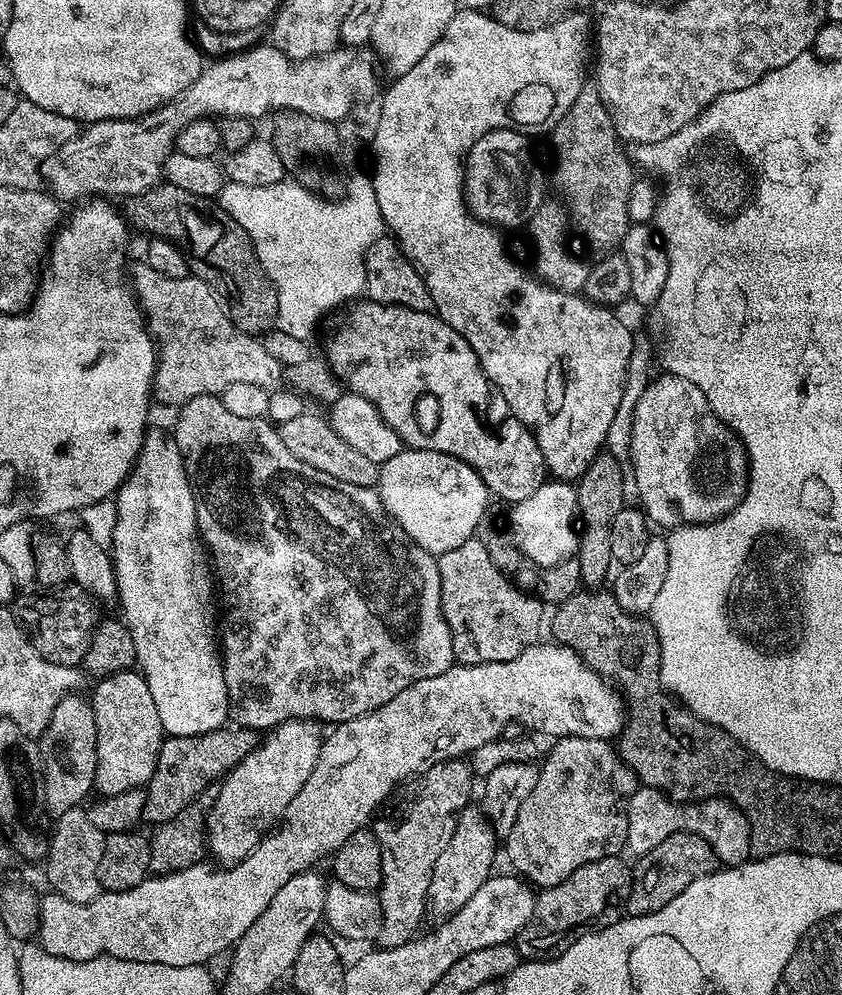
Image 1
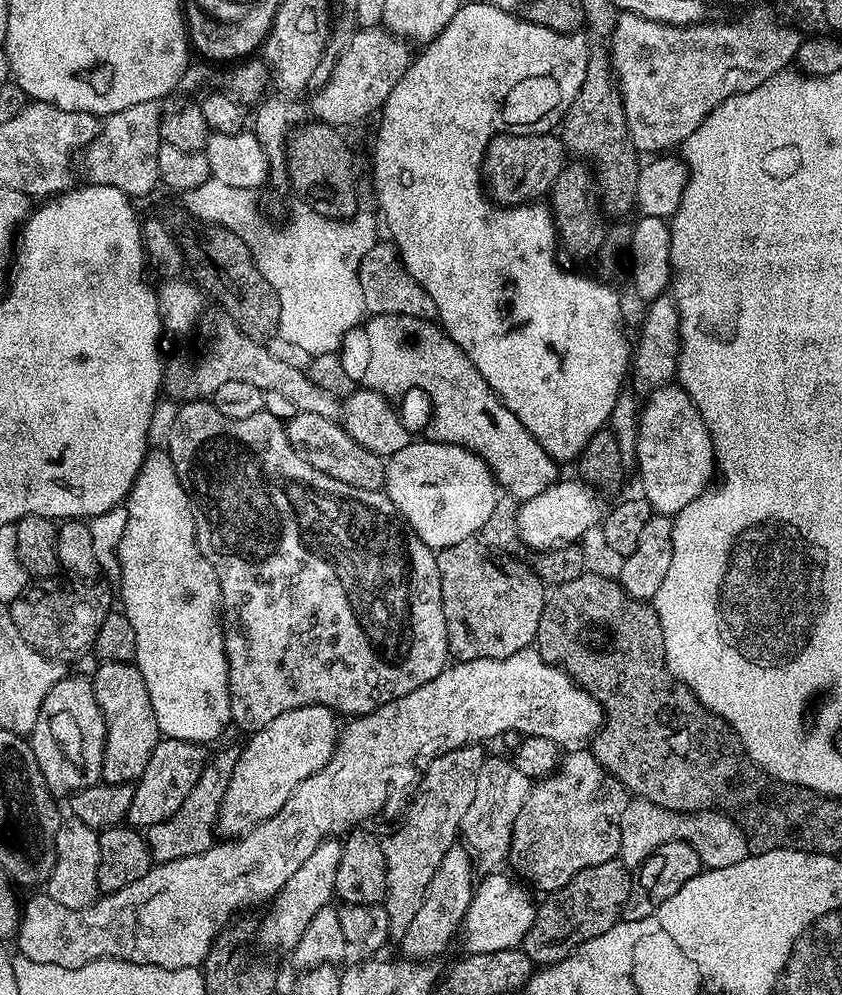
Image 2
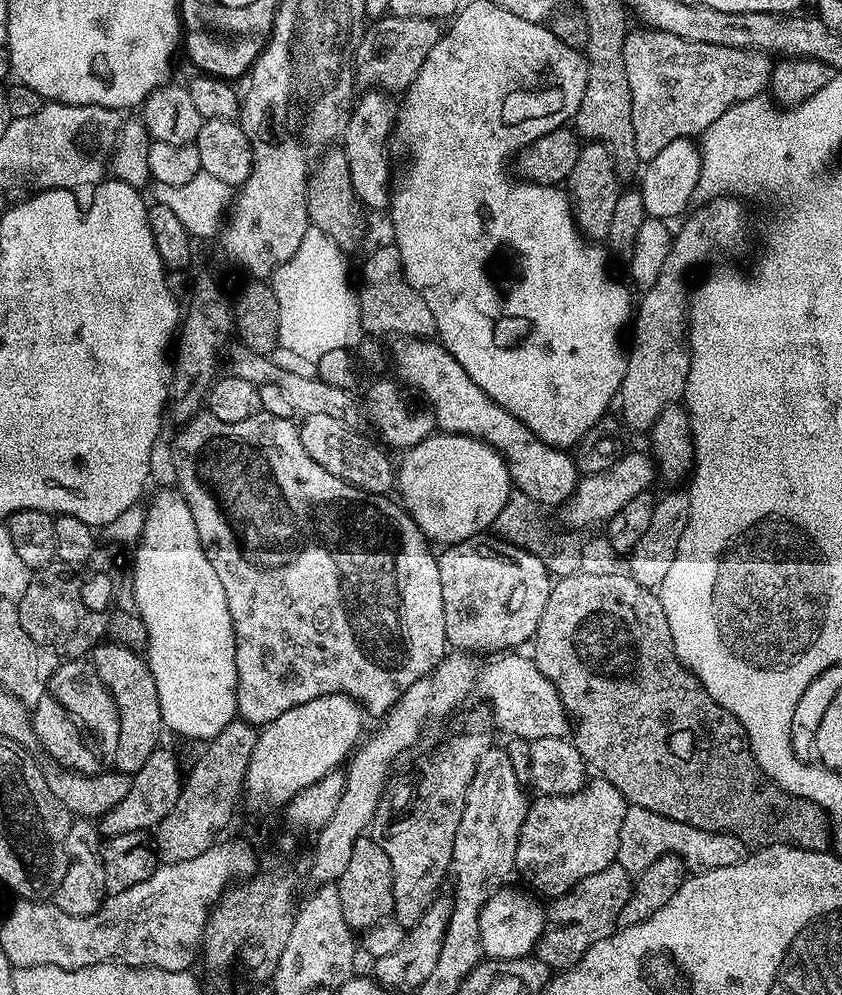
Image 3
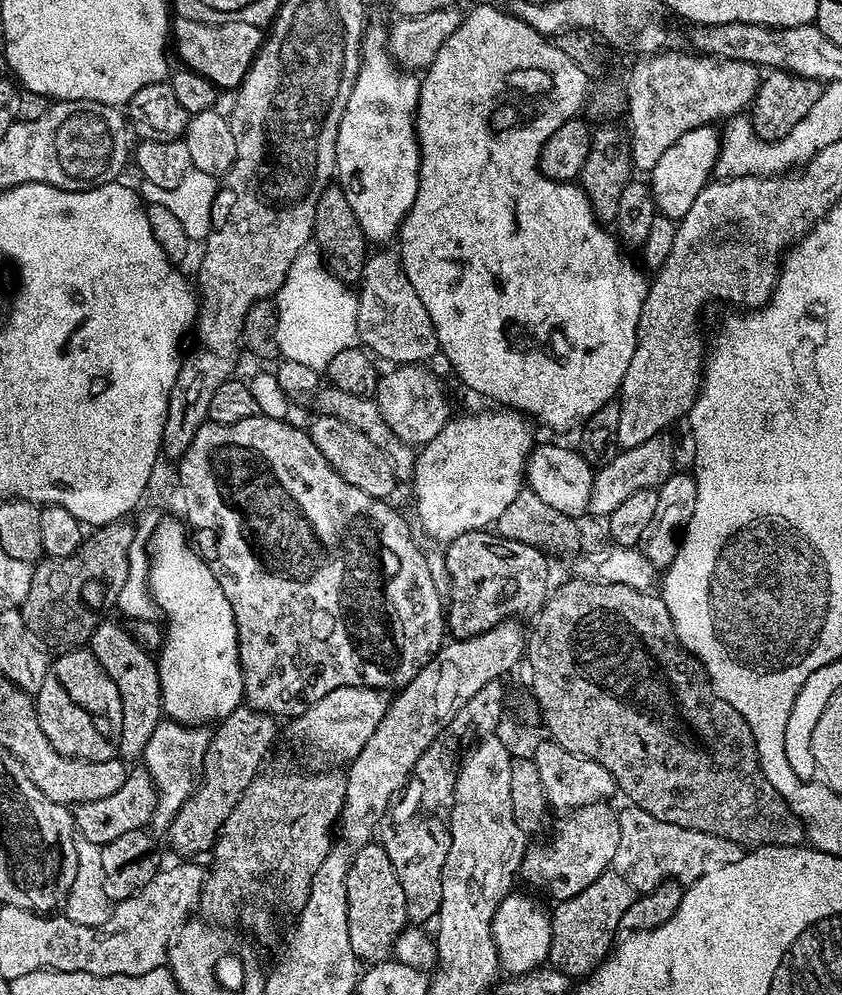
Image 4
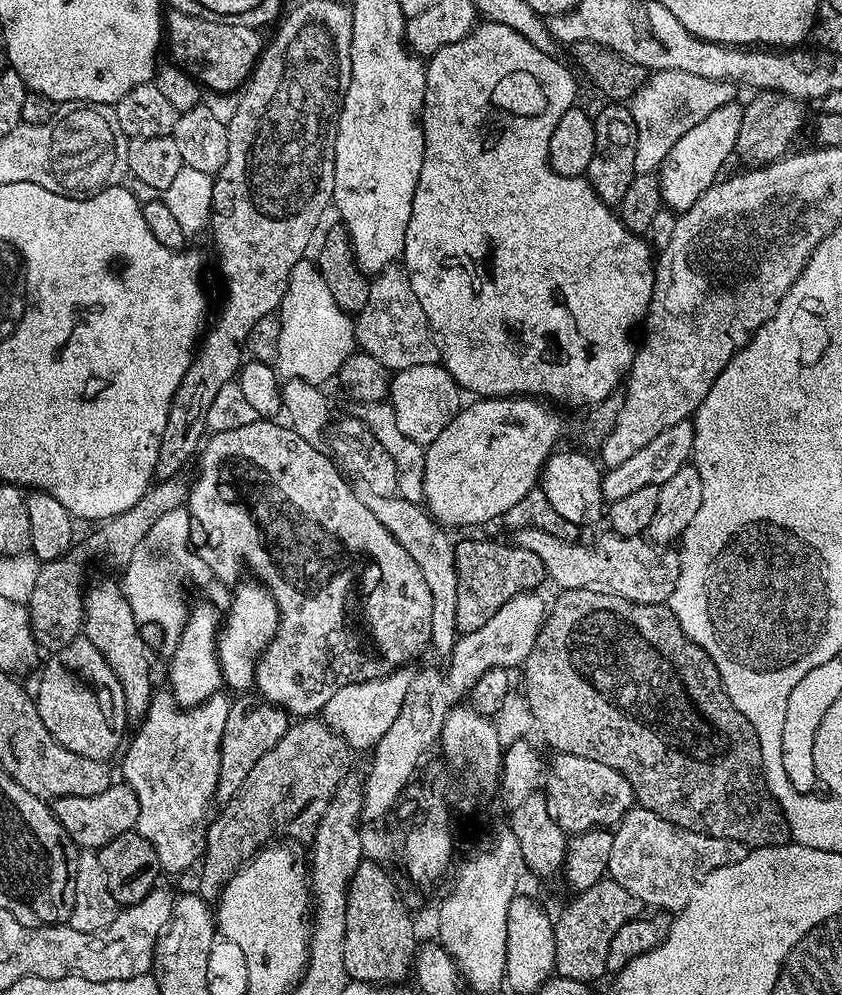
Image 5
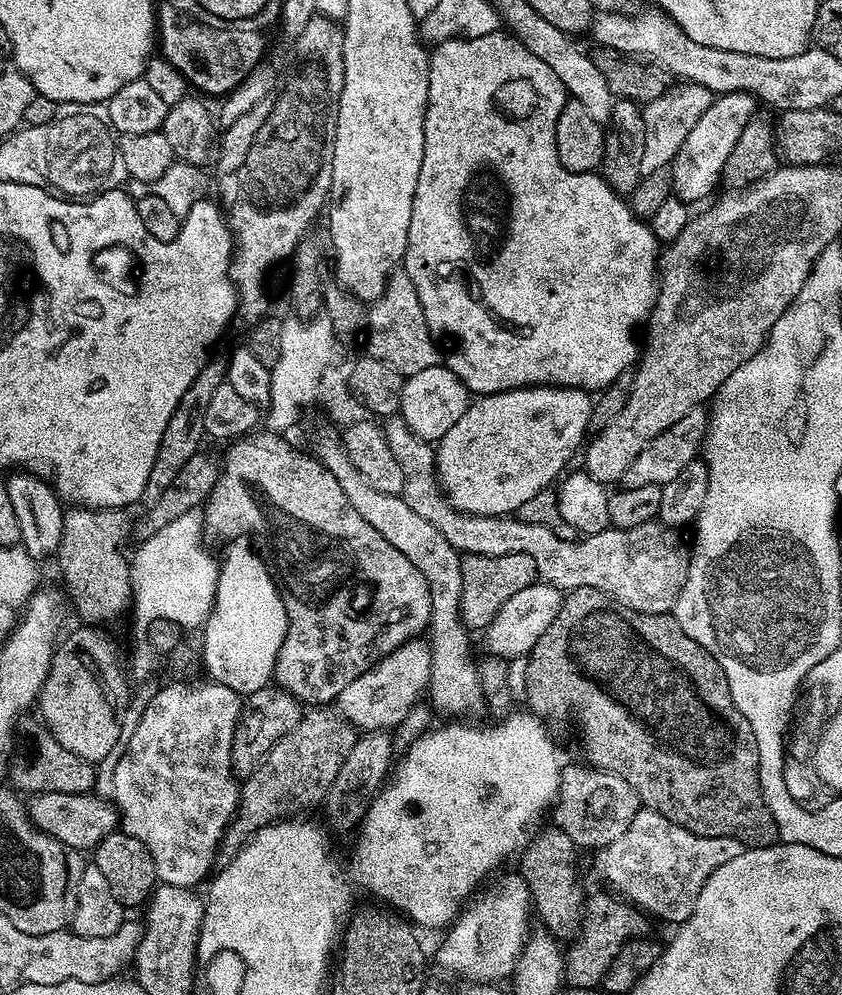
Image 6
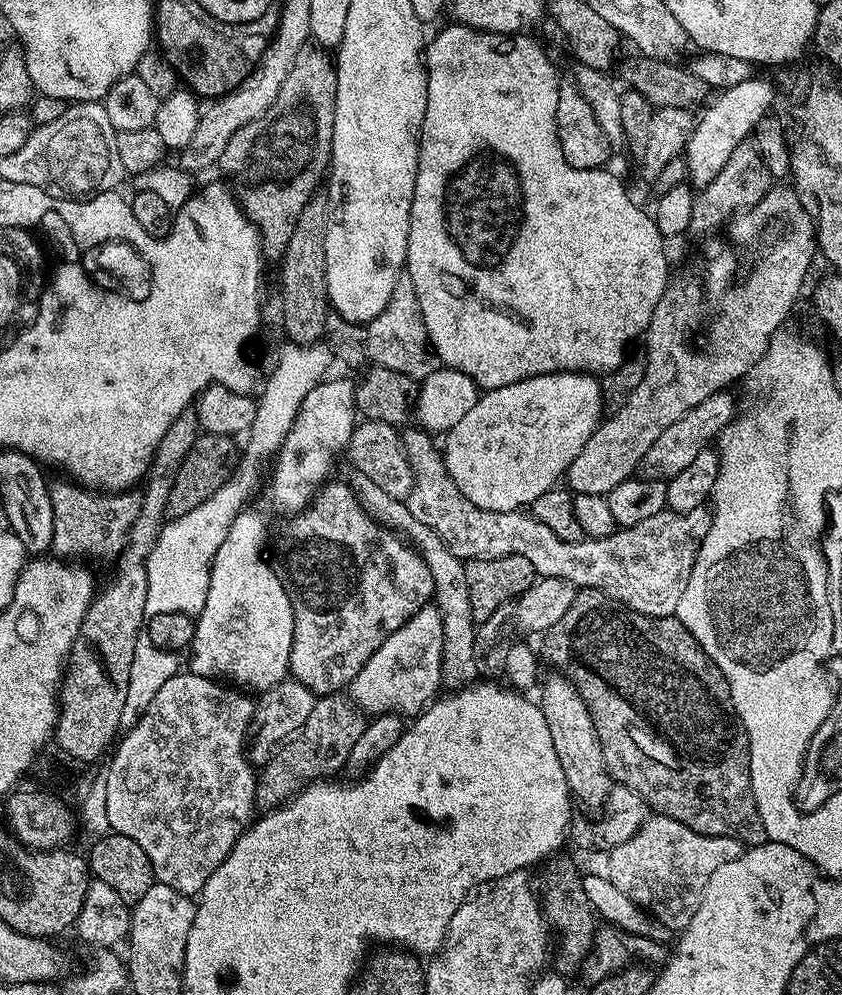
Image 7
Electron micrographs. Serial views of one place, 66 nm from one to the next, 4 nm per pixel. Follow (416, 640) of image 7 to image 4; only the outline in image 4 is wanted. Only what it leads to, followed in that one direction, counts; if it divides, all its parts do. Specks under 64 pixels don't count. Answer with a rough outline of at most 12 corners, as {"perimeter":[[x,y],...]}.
{"perimeter":[[339,688],[291,721],[340,766],[370,742],[389,697]]}

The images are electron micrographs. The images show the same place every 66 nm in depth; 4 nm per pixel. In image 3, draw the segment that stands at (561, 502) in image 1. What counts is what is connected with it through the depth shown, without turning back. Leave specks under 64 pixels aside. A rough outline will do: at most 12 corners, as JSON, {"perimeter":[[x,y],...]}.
{"perimeter":[[625,451],[604,473],[585,475],[562,505],[565,525],[607,522],[649,491],[658,468]]}

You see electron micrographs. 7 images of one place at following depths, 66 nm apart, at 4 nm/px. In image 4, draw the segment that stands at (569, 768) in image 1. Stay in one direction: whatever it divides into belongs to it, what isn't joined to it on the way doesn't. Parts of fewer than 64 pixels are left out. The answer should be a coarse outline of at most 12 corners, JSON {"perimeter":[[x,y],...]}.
{"perimeter":[[608,802],[561,815],[552,848],[529,847],[519,879],[556,902],[611,869]]}

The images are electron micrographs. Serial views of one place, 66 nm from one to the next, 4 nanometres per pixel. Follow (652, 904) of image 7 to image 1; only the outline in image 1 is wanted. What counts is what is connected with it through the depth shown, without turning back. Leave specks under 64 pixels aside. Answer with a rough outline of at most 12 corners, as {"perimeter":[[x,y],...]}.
{"perimeter":[[637,787],[627,851],[639,858],[693,832],[724,866],[752,856],[748,820],[731,799],[673,800]]}

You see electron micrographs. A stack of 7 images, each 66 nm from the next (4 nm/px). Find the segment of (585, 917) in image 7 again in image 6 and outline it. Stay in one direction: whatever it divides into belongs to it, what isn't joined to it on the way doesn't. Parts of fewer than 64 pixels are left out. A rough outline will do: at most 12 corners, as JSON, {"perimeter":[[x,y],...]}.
{"perimeter":[[559,826],[519,853],[535,915],[557,942],[580,932],[576,844]]}

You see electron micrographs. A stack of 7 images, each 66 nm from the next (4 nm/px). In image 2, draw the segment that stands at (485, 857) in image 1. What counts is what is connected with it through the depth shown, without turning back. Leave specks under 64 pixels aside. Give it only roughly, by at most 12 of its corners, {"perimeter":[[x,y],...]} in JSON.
{"perimeter":[[453,846],[399,937],[410,961],[431,961],[461,931],[473,857]]}

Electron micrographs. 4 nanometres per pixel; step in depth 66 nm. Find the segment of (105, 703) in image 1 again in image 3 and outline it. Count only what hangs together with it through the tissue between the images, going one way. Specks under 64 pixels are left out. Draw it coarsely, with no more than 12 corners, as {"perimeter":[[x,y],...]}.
{"perimeter":[[137,649],[90,653],[118,710],[115,771],[135,774],[161,743],[158,686]]}

